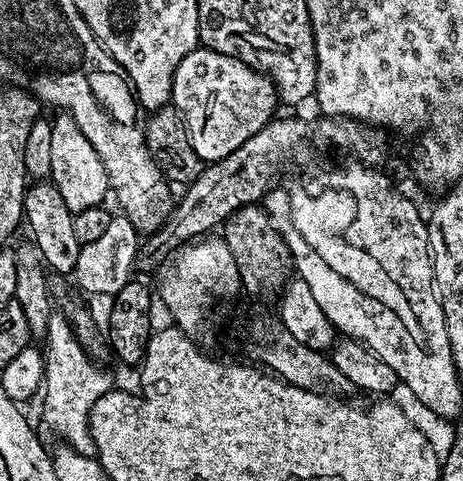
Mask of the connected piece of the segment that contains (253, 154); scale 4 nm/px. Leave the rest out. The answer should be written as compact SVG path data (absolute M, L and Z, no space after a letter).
M275 117L227 158L204 166L196 179L186 186L187 191L179 203L170 208L161 226L144 236L136 251L132 272L145 277L154 274L182 245L216 230L213 228L222 226L235 210L262 202L283 165L301 158L313 143L332 143L357 155L356 160L362 164L382 166L380 164L387 157L389 145L378 128L368 129L353 118L319 119L315 122L297 117Z

